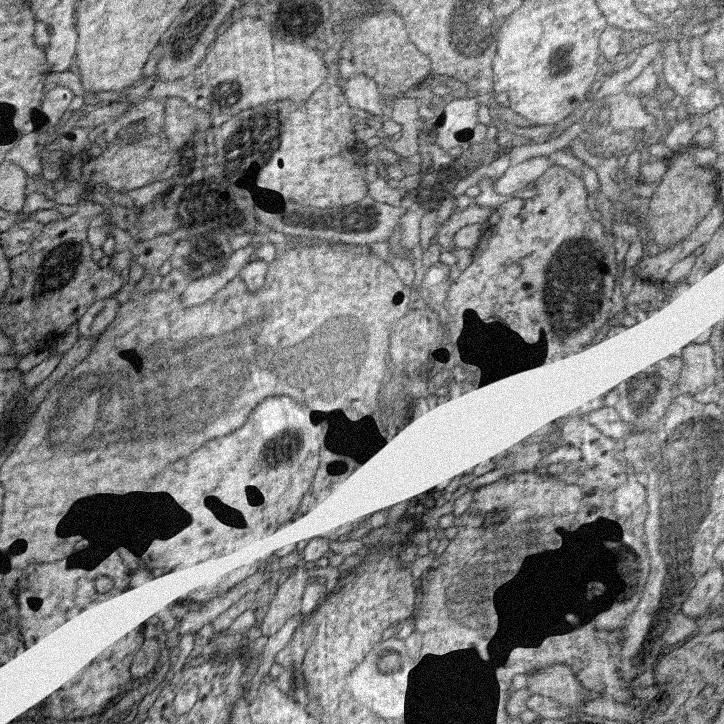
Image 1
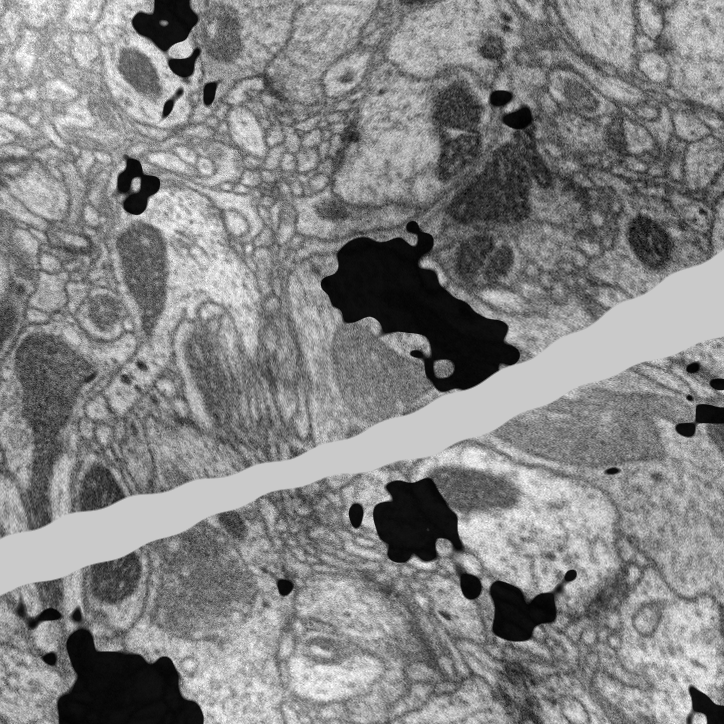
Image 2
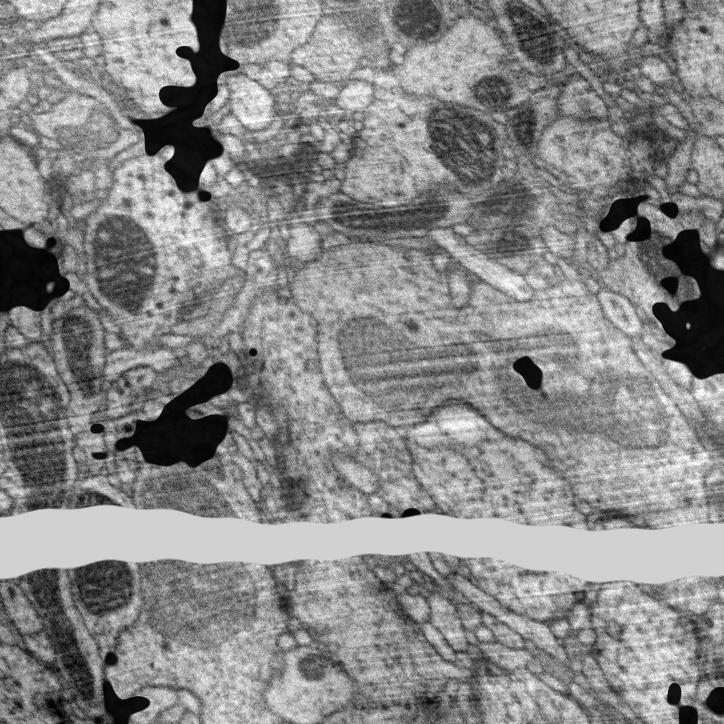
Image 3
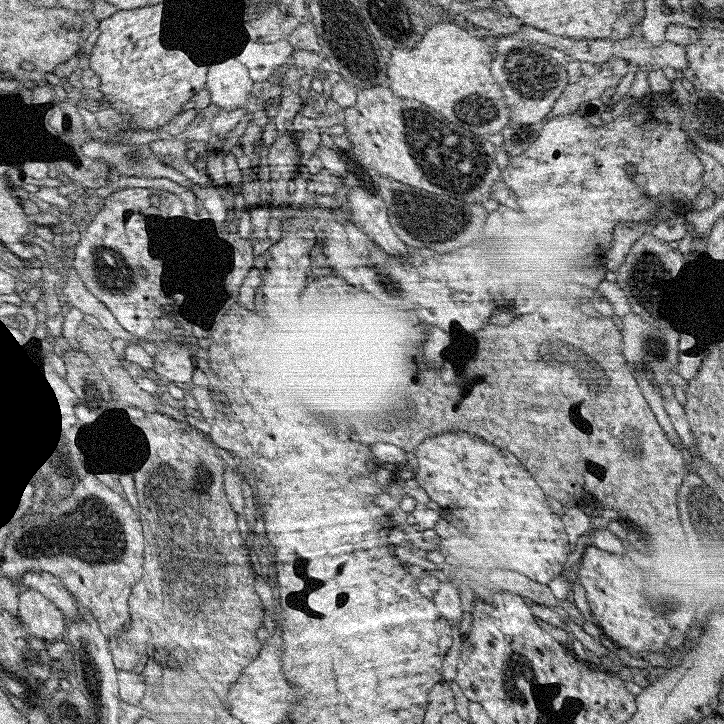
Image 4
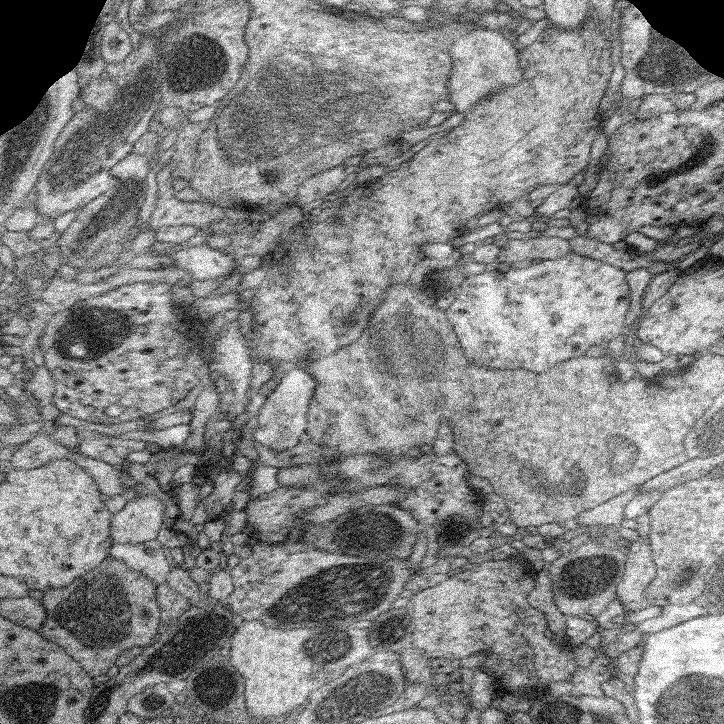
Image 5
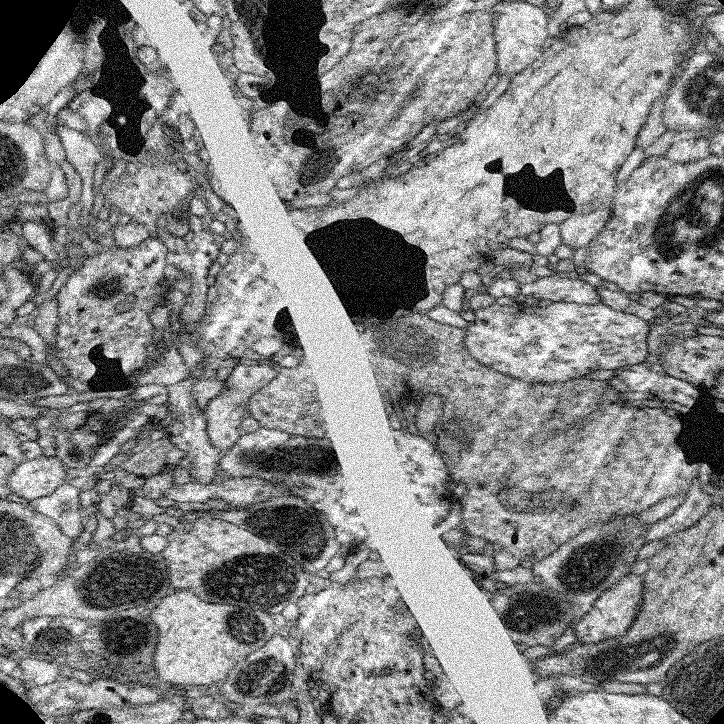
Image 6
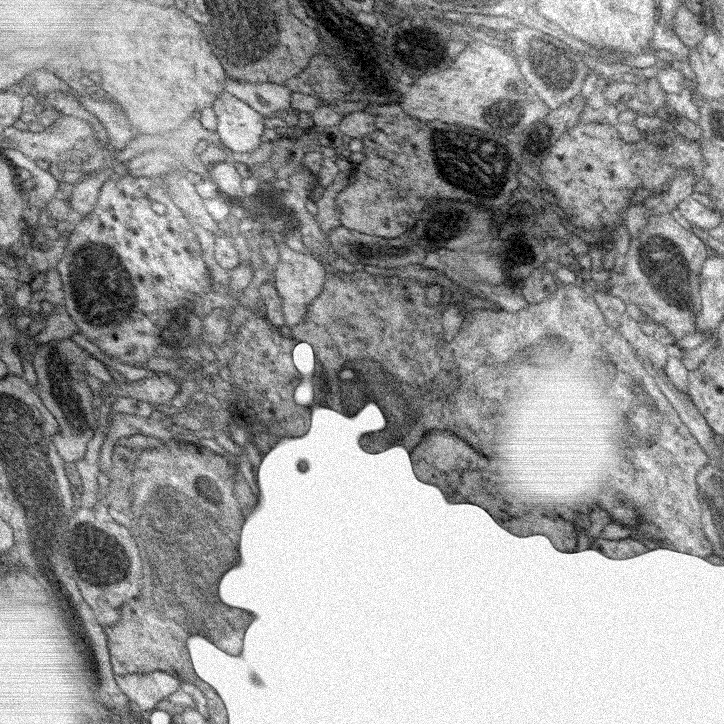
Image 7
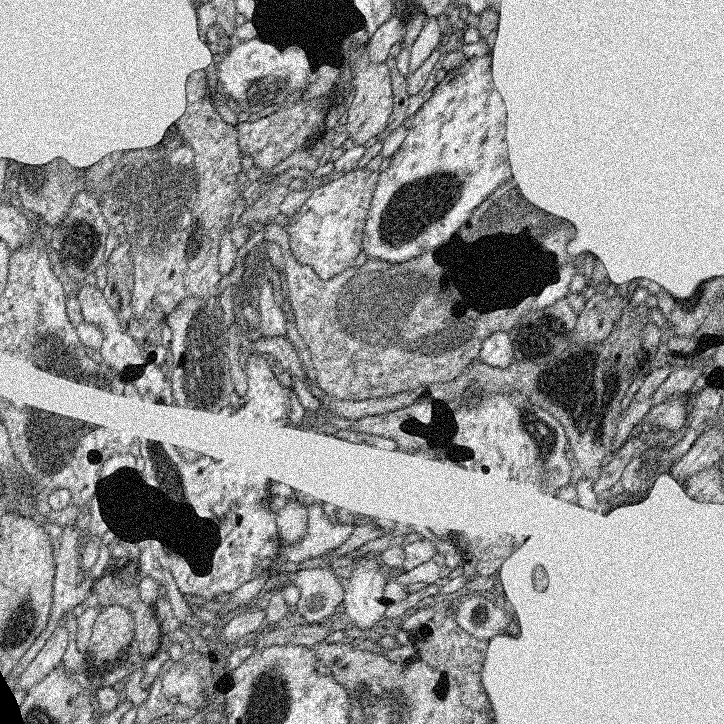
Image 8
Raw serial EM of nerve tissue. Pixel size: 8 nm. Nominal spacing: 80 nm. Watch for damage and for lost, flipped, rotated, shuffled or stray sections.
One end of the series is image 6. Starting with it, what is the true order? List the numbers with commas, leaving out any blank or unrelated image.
6, 4, 5, 7, 3, 1, 2, 8

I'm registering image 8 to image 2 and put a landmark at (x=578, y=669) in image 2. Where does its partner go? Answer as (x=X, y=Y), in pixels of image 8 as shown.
(x=455, y=17)

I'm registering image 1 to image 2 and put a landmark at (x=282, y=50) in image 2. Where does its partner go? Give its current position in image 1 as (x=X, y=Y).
(x=411, y=50)

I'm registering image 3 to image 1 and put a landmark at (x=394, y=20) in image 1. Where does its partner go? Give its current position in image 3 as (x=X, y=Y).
(x=332, y=17)

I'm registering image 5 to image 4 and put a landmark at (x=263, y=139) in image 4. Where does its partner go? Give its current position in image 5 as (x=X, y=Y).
(x=184, y=502)

